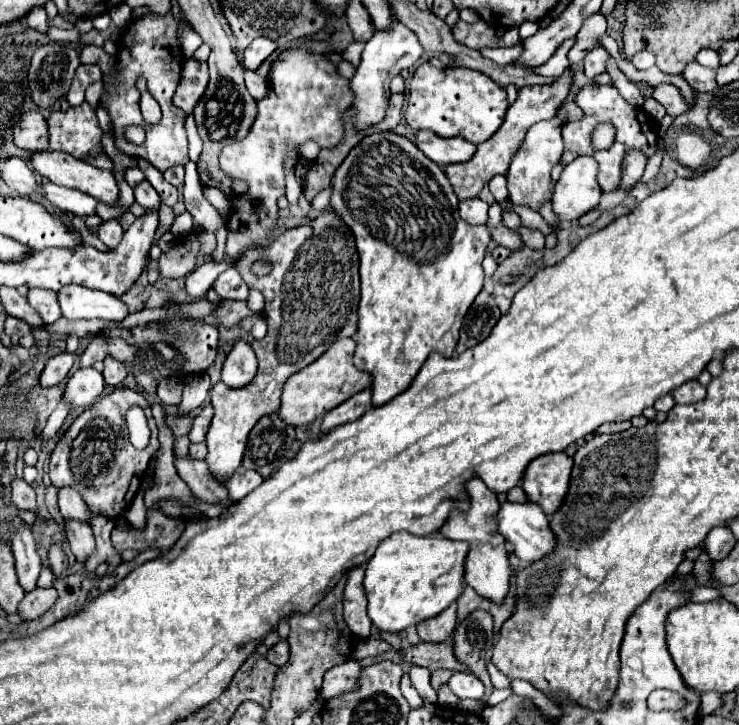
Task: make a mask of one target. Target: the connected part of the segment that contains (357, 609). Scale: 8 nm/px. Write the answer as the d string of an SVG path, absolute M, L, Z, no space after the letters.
M356 567L348 573L348 583L344 589L344 619L356 637L368 639L372 623L366 615L366 597L362 591L362 579L364 579L364 567Z

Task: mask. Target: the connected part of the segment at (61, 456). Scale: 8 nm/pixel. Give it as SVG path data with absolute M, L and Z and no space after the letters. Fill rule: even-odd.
M118 387L110 395L98 399L90 409L86 409L60 437L50 457L48 475L56 489L74 487L82 495L82 499L92 507L90 511L104 517L118 517L130 507L132 499L142 487L142 477L148 469L148 461L158 451L158 447L160 447L158 427L152 417L150 403L138 391ZM134 405L144 409L152 433L146 449L136 449L128 439L126 411Z

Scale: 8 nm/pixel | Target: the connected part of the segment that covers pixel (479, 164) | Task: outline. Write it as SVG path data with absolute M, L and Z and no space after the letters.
M568 67L560 77L554 79L554 83L546 85L546 87L522 87L522 91L518 91L516 101L510 105L506 119L502 123L502 127L484 143L478 145L474 157L466 163L456 163L456 165L448 165L446 167L446 175L458 195L458 199L470 199L476 197L480 193L480 189L494 177L494 175L506 175L508 173L508 165L514 157L514 153L518 151L518 147L522 145L522 139L526 137L526 131L542 121L542 119L552 119L556 115L556 109L566 101L570 87L574 81L574 73Z

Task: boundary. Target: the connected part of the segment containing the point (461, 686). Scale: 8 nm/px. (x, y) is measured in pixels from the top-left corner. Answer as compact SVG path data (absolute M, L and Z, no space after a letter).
M454 673L448 681L448 687L460 699L482 699L484 695L482 681L472 673Z

